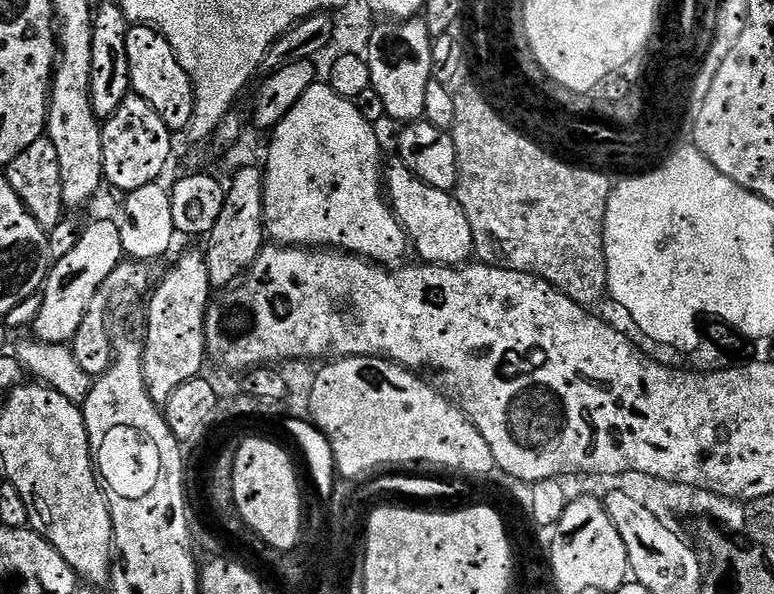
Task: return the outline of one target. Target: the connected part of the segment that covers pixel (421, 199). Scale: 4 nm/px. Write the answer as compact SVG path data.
M398 158L393 159L389 168L387 165L382 180L386 185L386 199L423 263L460 266L473 259L470 222L452 192L443 192L422 182L422 178L418 178Z

